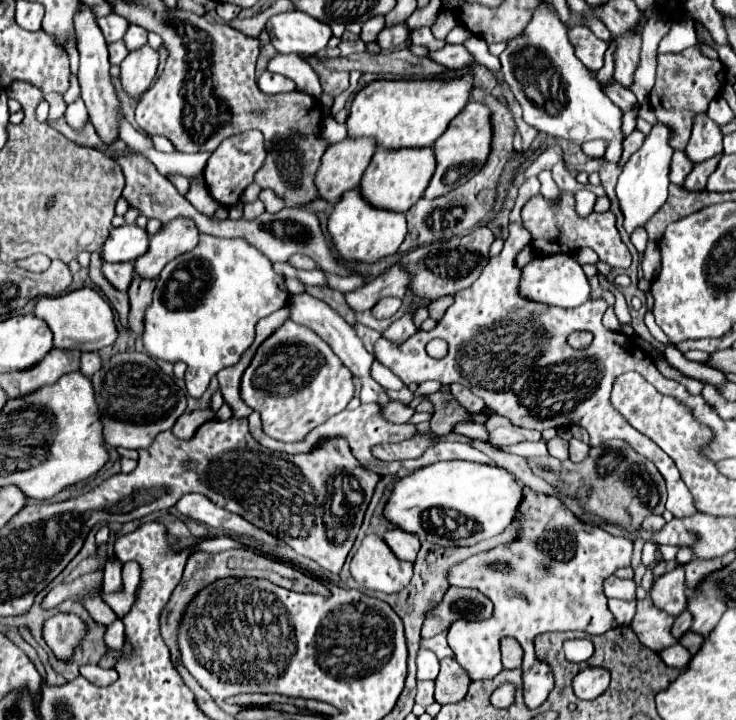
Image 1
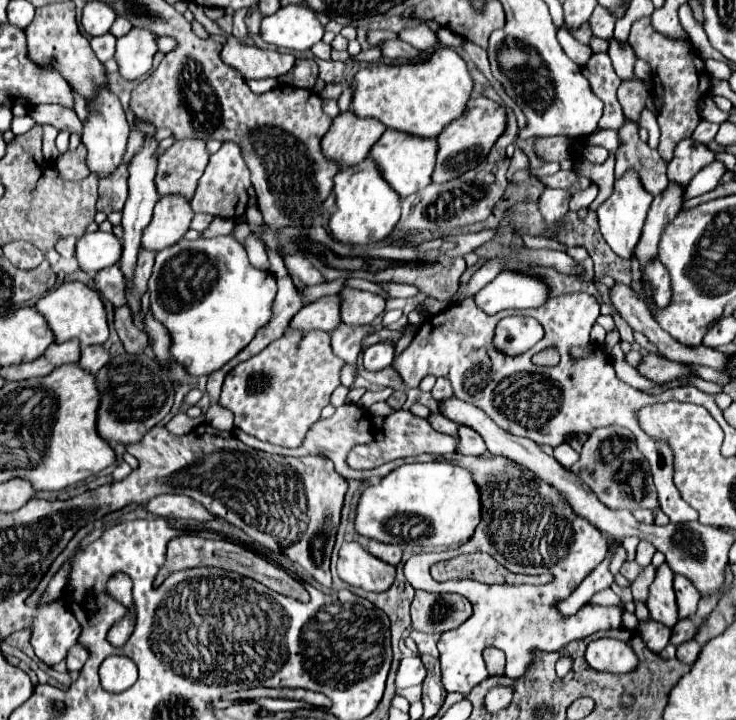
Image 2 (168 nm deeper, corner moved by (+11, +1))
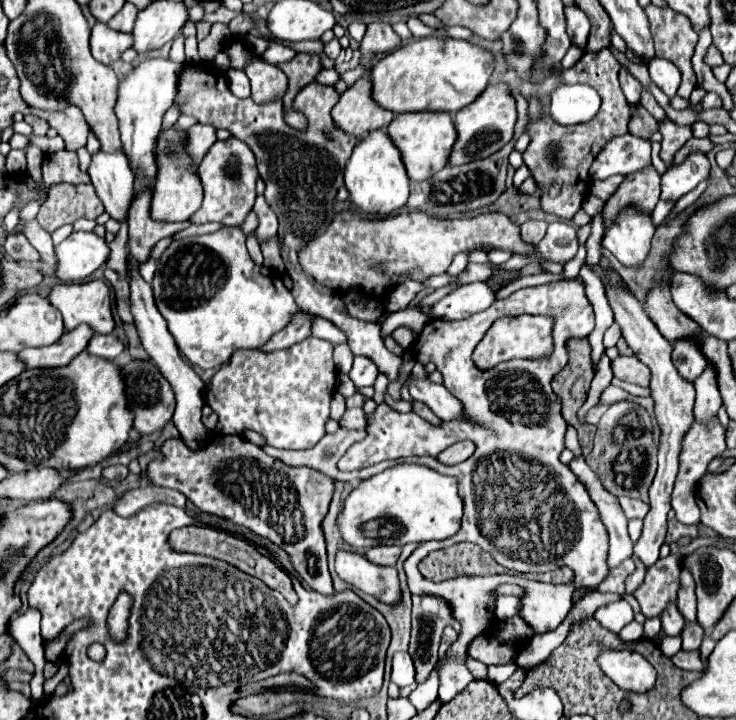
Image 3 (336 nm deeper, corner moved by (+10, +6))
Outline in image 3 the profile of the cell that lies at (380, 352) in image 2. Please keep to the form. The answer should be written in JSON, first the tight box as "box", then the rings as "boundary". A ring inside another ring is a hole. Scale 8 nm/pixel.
{"box":[350,356,378,388],"boundary":[[[356,356],[354,366],[350,370],[350,378],[356,384],[356,388],[372,386],[376,376],[378,376],[378,368],[374,368],[374,364],[370,364],[370,360],[366,360],[364,356]]]}

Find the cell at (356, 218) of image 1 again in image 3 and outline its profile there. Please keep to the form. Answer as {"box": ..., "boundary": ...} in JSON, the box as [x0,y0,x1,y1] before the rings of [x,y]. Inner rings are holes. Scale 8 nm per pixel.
{"box":[344,130,410,218],"boundary":[[[384,130],[370,132],[370,136],[366,136],[354,146],[354,152],[344,168],[344,184],[348,188],[352,208],[358,212],[364,212],[374,218],[386,218],[404,208],[408,200],[410,182],[400,152],[398,148],[394,148],[392,140]]]}

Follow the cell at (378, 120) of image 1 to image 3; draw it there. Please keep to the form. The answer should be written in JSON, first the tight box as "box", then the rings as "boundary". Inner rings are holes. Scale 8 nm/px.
{"box":[370,38,492,114],"boundary":[[[422,38],[382,56],[370,70],[372,98],[394,114],[402,112],[458,112],[472,104],[488,86],[492,54],[454,38]]]}

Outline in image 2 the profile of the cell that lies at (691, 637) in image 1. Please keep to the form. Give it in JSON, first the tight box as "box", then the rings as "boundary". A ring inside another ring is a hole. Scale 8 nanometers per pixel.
{"box":[677,641,701,665],"boundary":[[[687,641],[677,647],[677,659],[681,659],[687,665],[693,665],[701,653],[701,645],[697,641]]]}

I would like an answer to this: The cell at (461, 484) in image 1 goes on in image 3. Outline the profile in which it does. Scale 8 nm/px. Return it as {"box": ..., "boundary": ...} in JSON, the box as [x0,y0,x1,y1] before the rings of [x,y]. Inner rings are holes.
{"box":[340,462,464,550],"boundary":[[[402,462],[362,480],[360,486],[352,490],[344,502],[340,532],[350,546],[364,550],[380,544],[420,544],[454,536],[460,528],[462,512],[464,504],[458,496],[458,480],[454,480],[454,476],[444,476],[422,464]]]}

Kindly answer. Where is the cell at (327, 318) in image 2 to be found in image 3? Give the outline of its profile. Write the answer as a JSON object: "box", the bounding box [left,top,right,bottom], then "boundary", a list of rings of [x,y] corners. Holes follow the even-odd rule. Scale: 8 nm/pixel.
{"box":[262,310,316,352],"boundary":[[[298,310],[298,312],[292,316],[290,324],[288,324],[286,328],[282,328],[280,332],[276,332],[276,334],[266,342],[266,346],[262,346],[262,348],[264,348],[266,352],[272,352],[272,350],[290,348],[290,346],[302,342],[304,338],[312,336],[312,320],[314,320],[314,318],[316,318],[316,316],[310,316],[308,312]]]}

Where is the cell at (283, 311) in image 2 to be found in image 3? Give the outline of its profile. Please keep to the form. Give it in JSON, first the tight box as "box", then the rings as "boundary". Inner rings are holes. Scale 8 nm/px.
{"box":[254,196,278,242],"boundary":[[[264,196],[256,198],[254,212],[258,216],[258,228],[256,228],[258,242],[266,242],[268,238],[274,238],[278,232],[278,220],[276,220],[276,214],[272,212],[272,208],[268,206],[268,202],[264,200]]]}

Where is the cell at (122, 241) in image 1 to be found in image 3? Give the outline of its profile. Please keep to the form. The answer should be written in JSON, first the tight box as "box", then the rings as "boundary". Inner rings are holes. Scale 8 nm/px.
{"box":[56,232,110,282],"boundary":[[[72,232],[56,246],[56,256],[56,276],[62,282],[78,282],[106,264],[110,258],[110,246],[106,238],[96,236],[94,232]]]}

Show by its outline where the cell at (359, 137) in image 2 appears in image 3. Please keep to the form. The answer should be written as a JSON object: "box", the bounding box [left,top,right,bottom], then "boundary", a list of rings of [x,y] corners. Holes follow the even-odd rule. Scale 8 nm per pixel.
{"box":[332,78,394,140],"boundary":[[[360,78],[340,96],[332,110],[332,118],[334,124],[338,124],[338,128],[342,128],[348,136],[362,140],[370,132],[386,128],[394,114],[370,98],[370,82]]]}

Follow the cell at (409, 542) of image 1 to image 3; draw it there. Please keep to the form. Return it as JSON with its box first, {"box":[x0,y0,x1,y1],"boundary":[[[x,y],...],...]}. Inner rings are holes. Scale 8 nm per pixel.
{"box":[366,546,402,566],"boundary":[[[374,546],[366,552],[366,558],[374,564],[382,564],[382,566],[394,566],[398,556],[400,556],[402,548],[400,546]]]}

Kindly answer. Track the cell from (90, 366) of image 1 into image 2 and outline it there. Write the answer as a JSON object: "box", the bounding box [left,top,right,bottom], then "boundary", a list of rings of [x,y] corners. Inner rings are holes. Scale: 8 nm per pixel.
{"box":[79,345,111,373],"boundary":[[[89,345],[83,349],[79,365],[85,367],[89,373],[97,373],[101,367],[105,367],[111,361],[111,355],[101,345]]]}

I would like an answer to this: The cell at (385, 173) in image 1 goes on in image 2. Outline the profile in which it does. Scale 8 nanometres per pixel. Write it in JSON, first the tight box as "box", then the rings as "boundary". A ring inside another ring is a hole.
{"box":[371,129,439,199],"boundary":[[[387,129],[381,135],[381,139],[373,145],[371,157],[381,167],[387,183],[405,199],[411,193],[417,193],[417,189],[423,189],[425,185],[431,183],[437,149],[439,149],[437,139],[427,139],[427,137],[417,137],[417,135],[401,133],[395,129]]]}

